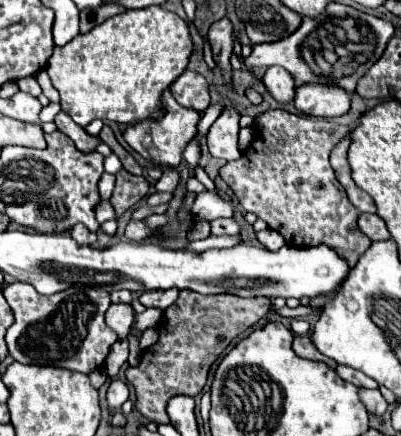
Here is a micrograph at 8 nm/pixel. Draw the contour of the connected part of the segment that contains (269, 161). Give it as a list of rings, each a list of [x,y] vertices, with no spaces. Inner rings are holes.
[[[357,93],[351,95],[351,109],[341,119],[307,121],[283,109],[269,109],[255,117],[257,129],[249,149],[239,161],[221,167],[221,177],[235,193],[241,207],[255,213],[269,229],[281,233],[287,245],[331,245],[347,257],[353,267],[369,249],[371,239],[357,229],[359,211],[345,195],[329,165],[329,155],[349,133],[349,123],[367,109],[367,101]]]

